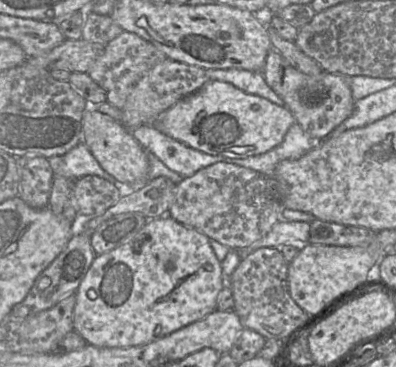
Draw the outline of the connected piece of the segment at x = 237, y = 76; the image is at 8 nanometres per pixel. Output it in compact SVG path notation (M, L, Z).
M239 68L207 69L212 80L229 82L240 90L264 97L271 102L284 106L284 100L267 84L261 71L249 71Z

